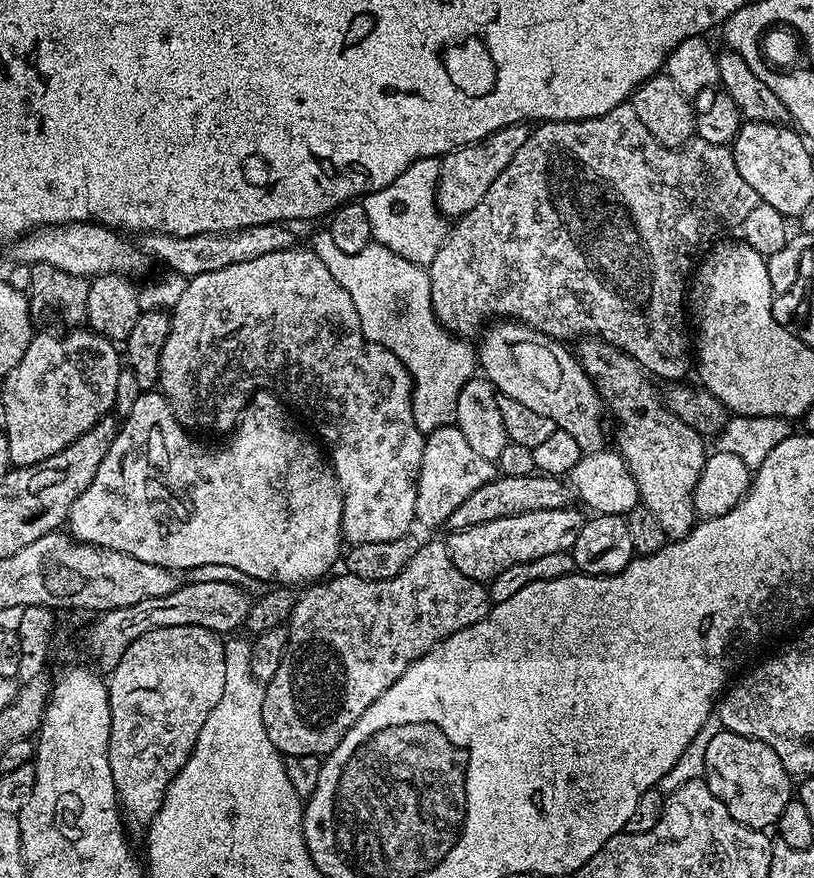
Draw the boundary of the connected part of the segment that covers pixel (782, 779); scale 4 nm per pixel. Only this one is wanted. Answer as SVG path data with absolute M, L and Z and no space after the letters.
M723 730L714 734L714 738L710 738L710 746L706 746L704 766L708 789L712 791L714 798L718 798L728 807L730 818L742 822L742 826L747 828L771 829L775 825L776 819L782 814L782 810L786 810L789 800L793 799L794 780L786 770L786 766L782 766L782 758L778 758L778 754L774 754L774 750L770 750L770 746L766 746L754 738L746 738L742 734Z

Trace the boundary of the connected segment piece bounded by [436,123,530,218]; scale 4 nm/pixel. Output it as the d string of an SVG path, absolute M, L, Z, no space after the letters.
M527 123L511 124L502 130L492 132L478 142L445 152L440 160L440 177L436 187L436 205L440 207L441 216L459 218L474 210L474 206L482 202L486 190L490 190L494 178L498 178L498 174L502 174L502 170L510 166L514 154L518 154L518 150L526 146L529 131Z

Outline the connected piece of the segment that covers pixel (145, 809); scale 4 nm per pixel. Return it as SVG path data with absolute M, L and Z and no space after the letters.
M166 626L162 630L150 630L150 634L142 634L138 642L130 642L130 650L122 654L118 666L107 673L106 683L108 685L108 701L110 702L110 742L108 743L108 761L110 762L110 774L114 778L114 790L116 791L116 800L120 803L122 819L129 829L140 828L147 829L152 823L154 814L162 806L166 798L166 790L170 782L186 766L190 754L194 750L194 742L198 742L198 734L202 734L202 726L206 718L210 718L210 710L218 706L222 699L222 690L226 690L226 654L224 653L225 641L219 635L202 626Z

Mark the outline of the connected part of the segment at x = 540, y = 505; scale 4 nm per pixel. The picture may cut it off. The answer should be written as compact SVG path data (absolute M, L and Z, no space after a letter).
M533 474L526 478L510 478L497 475L495 480L486 482L486 486L474 490L454 514L450 514L447 527L451 531L466 530L482 522L494 522L498 518L514 518L518 514L530 514L534 510L558 510L567 508L573 503L574 493L567 483L558 476Z

